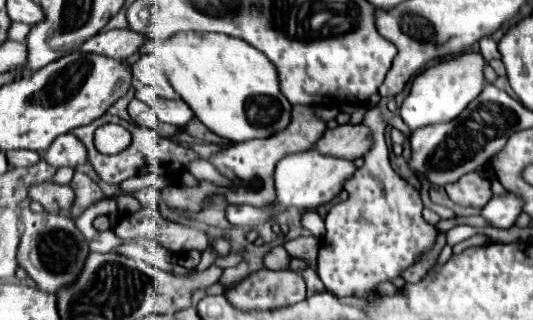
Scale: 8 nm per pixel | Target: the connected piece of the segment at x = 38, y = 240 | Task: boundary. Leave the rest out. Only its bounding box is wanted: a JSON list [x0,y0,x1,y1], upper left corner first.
[18,209,90,295]

